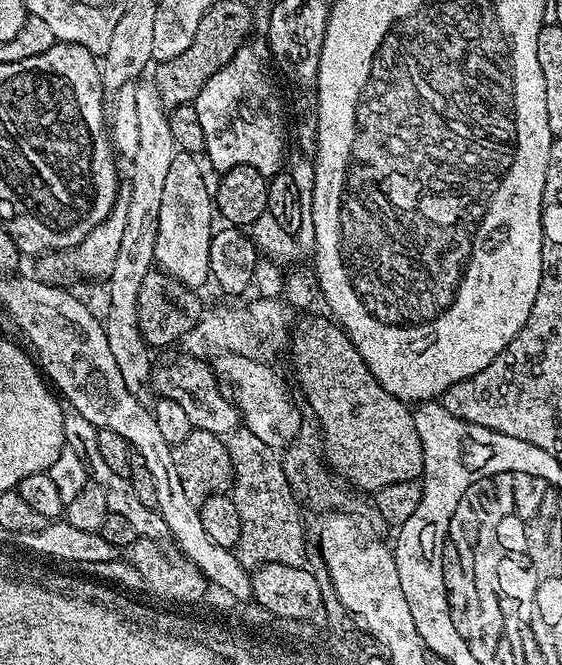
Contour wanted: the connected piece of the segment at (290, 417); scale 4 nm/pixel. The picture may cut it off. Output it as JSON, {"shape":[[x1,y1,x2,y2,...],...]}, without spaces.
{"shape":[[219,353,212,362,217,377,236,392,238,398,234,404,241,414,243,427,257,435,262,442,271,448,282,450,293,443,300,430,302,416,299,408,292,403,292,396,285,380,269,363,246,358,232,353]]}

